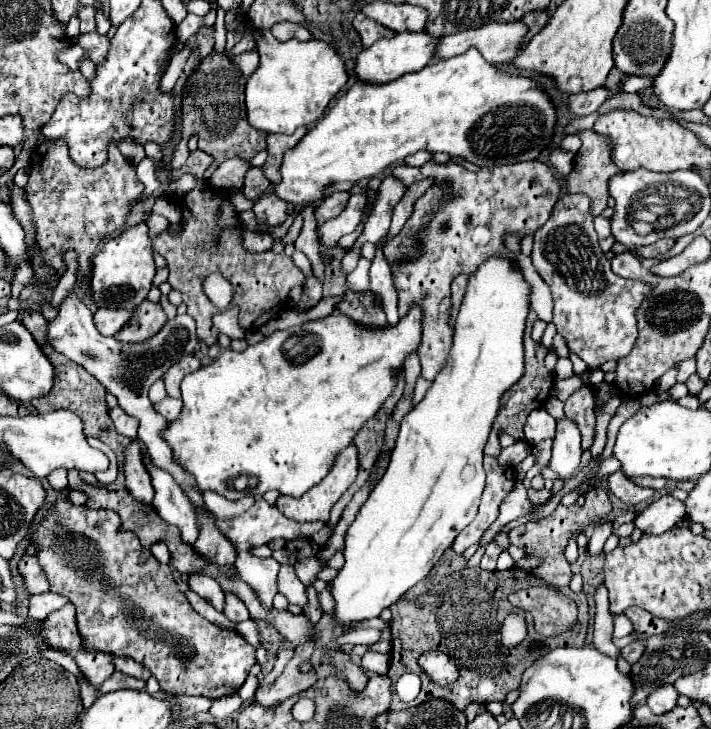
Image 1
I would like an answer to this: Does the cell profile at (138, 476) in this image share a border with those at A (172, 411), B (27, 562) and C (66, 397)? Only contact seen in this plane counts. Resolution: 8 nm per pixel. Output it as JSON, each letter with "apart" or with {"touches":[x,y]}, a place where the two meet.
{"A":"apart","B":"apart","C":{"touches":[126,452]}}

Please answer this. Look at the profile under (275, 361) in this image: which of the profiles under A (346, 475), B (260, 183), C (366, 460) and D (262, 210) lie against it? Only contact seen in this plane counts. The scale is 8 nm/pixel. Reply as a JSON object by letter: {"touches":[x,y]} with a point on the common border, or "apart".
{"A":{"touches":[321,480]},"B":"apart","C":{"touches":[377,410]},"D":"apart"}

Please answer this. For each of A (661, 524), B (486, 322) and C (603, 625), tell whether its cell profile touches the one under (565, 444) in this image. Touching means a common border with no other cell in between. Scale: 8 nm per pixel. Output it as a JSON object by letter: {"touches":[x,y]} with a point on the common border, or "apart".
{"A":"apart","B":"apart","C":"apart"}

